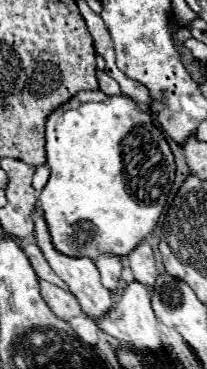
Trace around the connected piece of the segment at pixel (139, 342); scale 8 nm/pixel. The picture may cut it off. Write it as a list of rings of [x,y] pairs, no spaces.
[[[130,282],[124,290],[124,294],[120,296],[118,304],[114,306],[114,310],[98,316],[98,318],[90,318],[100,330],[104,330],[106,334],[118,338],[122,344],[134,346],[136,350],[142,352],[160,352],[162,350],[162,338],[160,338],[160,328],[158,328],[158,320],[154,316],[154,310],[150,306],[150,290],[140,284],[140,282]]]

